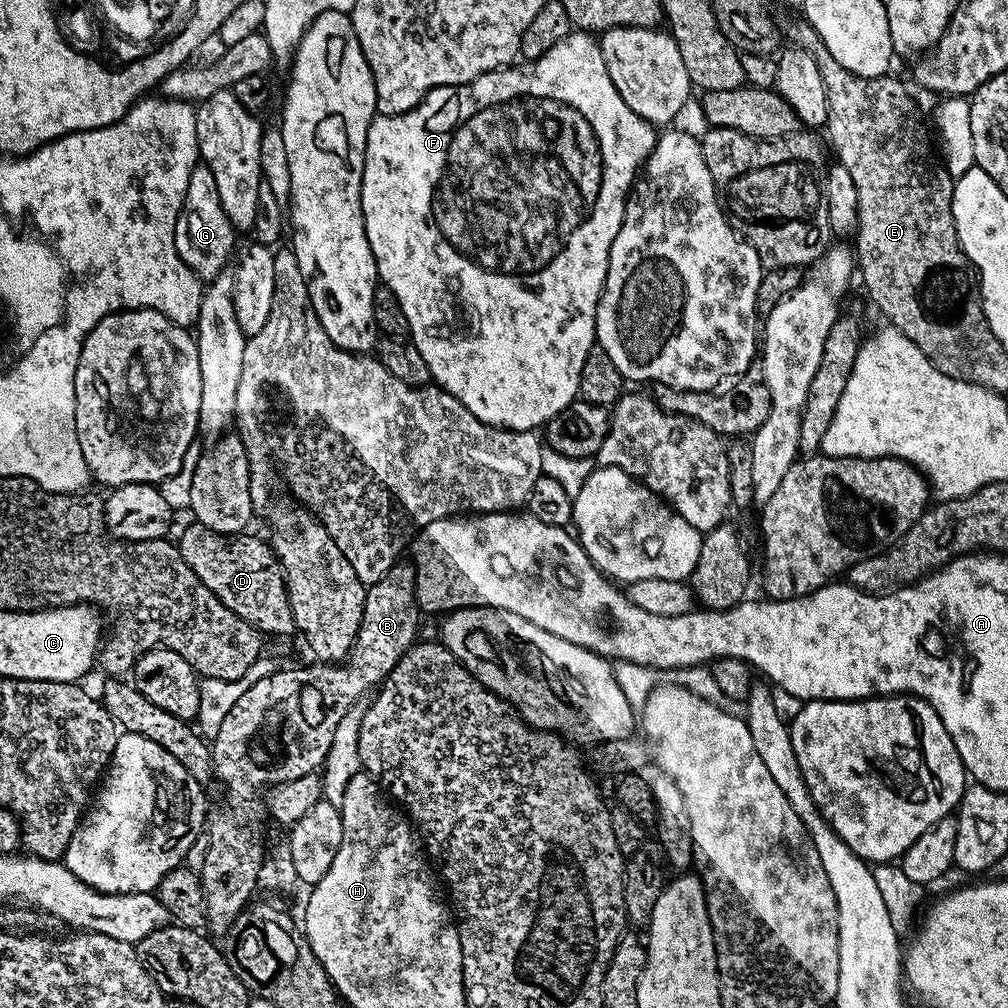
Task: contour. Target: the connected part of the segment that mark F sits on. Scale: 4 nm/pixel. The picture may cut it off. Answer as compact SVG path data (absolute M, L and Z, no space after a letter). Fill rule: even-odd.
M583 30L571 31L568 36L562 38L560 42L552 46L550 50L542 54L541 57L538 57L537 60L520 62L503 70L487 72L478 78L474 78L468 84L461 84L459 86L447 84L441 88L435 88L426 93L424 99L416 107L397 116L381 116L379 114L373 116L372 125L368 127L368 141L366 142L366 154L364 155L362 214L364 215L364 220L376 220L376 224L372 224L372 237L368 241L370 242L370 250L376 259L376 275L379 283L388 287L398 300L398 305L401 306L406 316L406 321L409 323L408 336L410 337L410 344L417 348L418 354L422 356L423 361L428 365L431 379L439 387L443 388L445 392L449 392L454 398L458 398L458 402L462 402L462 406L466 406L470 410L470 414L475 416L483 414L487 417L486 423L492 428L506 428L509 432L530 432L543 429L548 421L554 419L558 413L566 411L577 399L583 366L586 365L587 356L593 352L594 345L596 344L596 311L598 310L600 296L604 292L604 283L606 282L608 263L610 262L610 246L614 246L614 238L618 238L618 232L622 226L624 202L628 199L628 193L632 185L636 183L638 173L643 169L644 161L651 156L656 148L657 139L657 129L645 122L638 114L634 114L634 110L630 110L630 106L626 106L626 102L622 102L622 94L618 94L614 82L610 82L610 74L606 70L606 62L604 61L604 55L600 49L597 37ZM430 218L433 219L435 225L432 226L432 232L426 232L424 226ZM400 222L414 222L418 226L414 230L402 230L400 229ZM507 348L508 384L500 377L500 352L506 351ZM507 404L508 416L492 416L495 412L502 411Z

